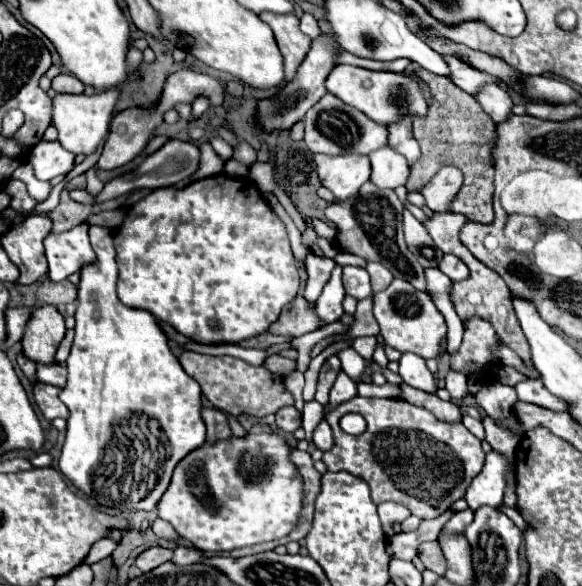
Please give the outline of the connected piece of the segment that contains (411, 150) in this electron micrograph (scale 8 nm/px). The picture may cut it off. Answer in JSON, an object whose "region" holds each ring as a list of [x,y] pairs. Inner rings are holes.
{"region":[[[400,120],[400,124],[390,124],[388,132],[388,144],[392,144],[392,148],[408,160],[408,166],[414,166],[422,158],[422,154],[418,142],[412,136],[412,122]]]}

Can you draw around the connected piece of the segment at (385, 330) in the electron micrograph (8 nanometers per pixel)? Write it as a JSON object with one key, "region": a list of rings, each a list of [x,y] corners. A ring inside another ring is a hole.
{"region":[[[394,278],[392,284],[374,296],[374,318],[380,324],[384,344],[398,352],[414,352],[422,358],[436,358],[440,340],[446,336],[446,322],[426,292],[416,290],[406,280]]]}

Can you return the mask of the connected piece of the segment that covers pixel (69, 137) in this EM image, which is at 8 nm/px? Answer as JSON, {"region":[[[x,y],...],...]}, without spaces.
{"region":[[[100,92],[100,94],[92,94],[92,96],[84,96],[84,94],[56,94],[56,98],[52,100],[54,104],[54,112],[52,112],[52,124],[58,128],[58,140],[62,142],[62,146],[72,152],[72,154],[84,154],[90,156],[98,150],[98,146],[104,142],[108,128],[110,128],[110,120],[114,116],[114,106],[116,106],[116,98],[120,92]]]}

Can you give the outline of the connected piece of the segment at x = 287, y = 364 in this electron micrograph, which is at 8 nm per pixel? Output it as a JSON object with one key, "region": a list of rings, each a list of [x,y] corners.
{"region":[[[270,356],[270,358],[266,360],[266,368],[268,368],[270,372],[274,372],[274,374],[284,376],[284,374],[288,374],[288,372],[294,372],[296,360],[288,360],[288,358],[282,358],[282,356]]]}

